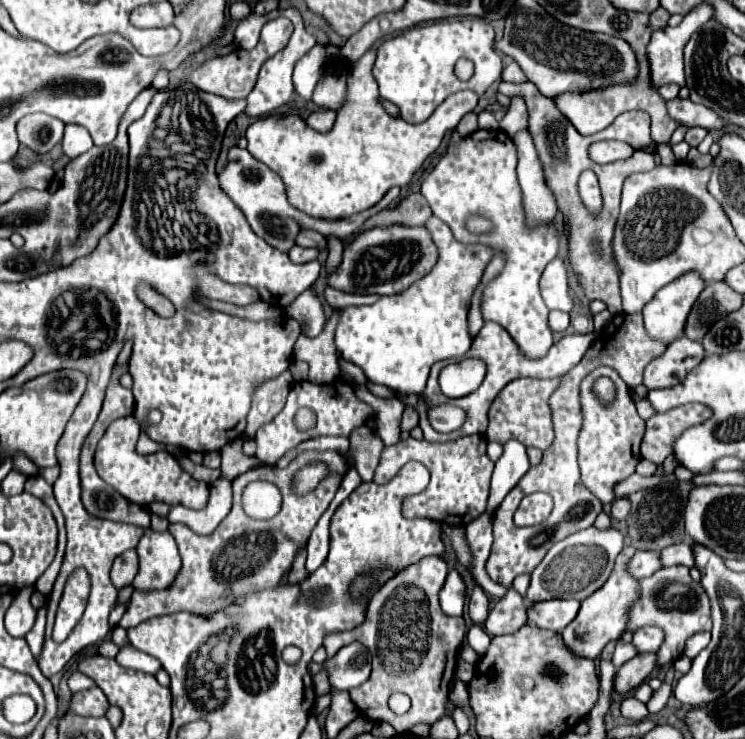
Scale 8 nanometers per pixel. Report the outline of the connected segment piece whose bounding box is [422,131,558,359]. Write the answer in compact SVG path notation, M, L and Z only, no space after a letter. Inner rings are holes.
M476 131L460 145L449 145L438 165L424 179L422 195L430 203L432 213L452 229L458 241L492 245L506 255L504 271L484 289L484 321L500 323L526 357L538 359L538 353L548 353L554 339L538 281L544 267L558 253L558 233L552 223L534 229L528 229L524 223L520 185L516 179L516 147L512 139L504 131ZM470 215L482 215L492 221L492 231L488 235L470 233L466 229Z

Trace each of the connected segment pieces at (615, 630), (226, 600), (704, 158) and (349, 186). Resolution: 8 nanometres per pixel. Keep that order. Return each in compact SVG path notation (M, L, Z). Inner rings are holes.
M624 548L617 556L614 571L610 579L602 585L602 589L594 591L588 599L582 601L582 607L576 615L576 619L562 631L564 645L574 653L576 657L584 659L596 659L600 657L604 645L612 639L620 639L626 627L626 605L632 605L632 599L638 595L638 581L632 579L626 571L626 563L631 559L637 550L634 548Z
M326 451L326 453L302 453L286 469L278 469L272 465L260 465L260 467L250 469L250 471L242 473L240 477L236 477L234 479L234 505L210 537L200 537L200 535L192 533L186 525L180 525L180 523L168 525L168 531L176 539L180 555L182 555L182 569L176 577L174 585L166 591L150 591L150 593L134 591L130 597L128 609L118 625L128 629L128 627L136 627L138 623L142 623L150 617L168 615L174 611L210 615L210 613L224 609L230 603L236 603L238 599L246 597L248 593L278 585L282 581L282 575L292 567L298 547L306 545L310 531L318 523L320 515L328 509L328 505L334 499L334 493L338 491L342 477L346 475L348 469L350 469L350 463L346 457L342 457L340 453L334 453L334 451ZM314 461L328 465L330 473L316 485L314 491L310 491L306 495L294 493L292 491L294 473L298 473L306 465L312 465ZM258 479L272 481L282 491L282 497L284 497L280 513L268 521L254 521L242 513L242 501L240 501L242 489L250 481L258 481Z
M690 149L690 153L688 153L688 161L694 165L694 167L708 167L710 165L710 161L712 161L712 155L702 155L698 149Z
M370 49L356 61L356 67L354 67L356 69L354 71L354 111L346 111L346 115L338 115L332 131L318 133L318 131L310 129L300 115L270 115L270 117L254 121L246 131L248 151L258 161L266 163L274 173L278 173L282 177L282 181L286 185L288 201L296 209L300 209L312 217L322 217L322 219L350 217L354 213L370 209L374 203L378 203L390 187L394 187L394 185L406 187L412 181L414 173L428 159L428 155L432 155L440 147L444 135L448 131L454 131L456 125L460 123L460 119L468 111L474 111L474 107L478 103L478 95L472 93L470 89L466 89L466 91L458 91L458 93L446 97L446 101L424 123L410 125L402 119L394 119L382 109L382 105L378 101L378 85L372 77L374 57L376 57L376 51Z

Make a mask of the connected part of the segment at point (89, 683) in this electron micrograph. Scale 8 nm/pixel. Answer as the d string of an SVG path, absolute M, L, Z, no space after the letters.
M77 670L71 677L68 677L68 687L70 687L72 693L78 693L78 691L86 691L86 689L96 687L96 683L94 683L90 677L86 677L84 673L80 673L80 671Z

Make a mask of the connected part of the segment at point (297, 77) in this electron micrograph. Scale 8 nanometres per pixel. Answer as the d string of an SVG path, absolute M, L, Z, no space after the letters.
M314 45L294 67L294 89L300 97L312 97L312 91L324 69L324 47Z

